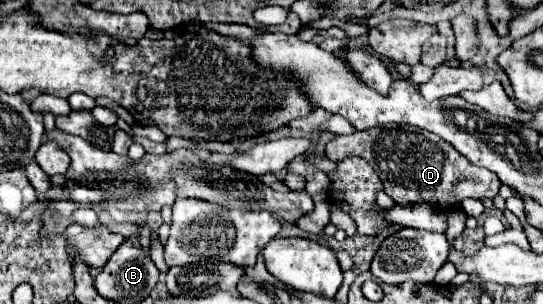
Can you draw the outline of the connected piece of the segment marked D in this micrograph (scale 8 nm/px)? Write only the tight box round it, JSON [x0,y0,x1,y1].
[327,124,501,212]

